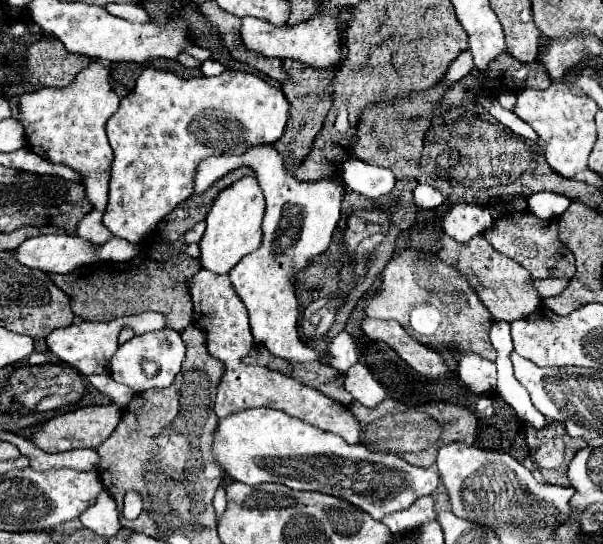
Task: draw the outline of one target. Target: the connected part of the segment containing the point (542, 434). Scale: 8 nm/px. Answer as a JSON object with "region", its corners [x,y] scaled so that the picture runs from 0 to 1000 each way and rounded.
{"region":[[[912,774],[902,789],[889,789],[872,781],[872,814],[879,825],[879,844],[892,855],[905,886],[934,895],[945,893],[939,877],[942,851],[952,833],[972,818],[965,807],[949,807],[939,796],[929,796],[927,805],[919,805],[919,792],[939,792],[935,781]]]}

